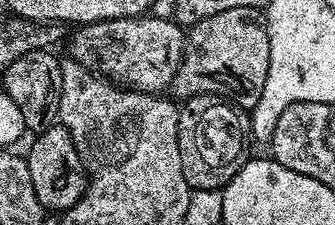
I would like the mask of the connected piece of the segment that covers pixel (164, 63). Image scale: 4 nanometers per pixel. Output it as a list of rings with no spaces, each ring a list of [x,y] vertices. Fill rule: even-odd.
[[[153,16],[88,22],[75,30],[70,38],[69,57],[73,61],[119,86],[143,92],[162,92],[173,83],[188,45],[179,23]]]

